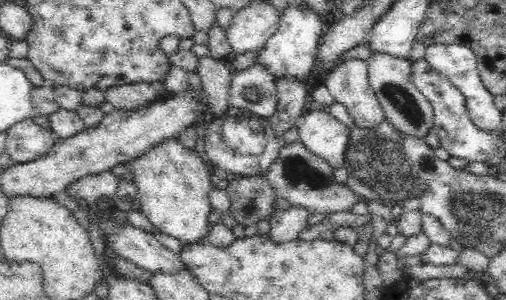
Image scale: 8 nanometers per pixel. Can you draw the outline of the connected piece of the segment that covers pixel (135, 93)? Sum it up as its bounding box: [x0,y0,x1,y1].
[104,81,168,109]

